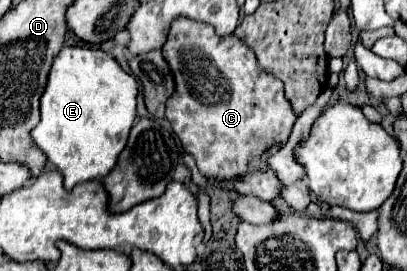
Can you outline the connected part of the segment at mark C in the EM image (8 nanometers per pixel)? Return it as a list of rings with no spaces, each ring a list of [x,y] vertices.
[[[190,18],[172,20],[166,44],[162,46],[162,56],[176,82],[174,94],[166,100],[166,118],[180,138],[184,152],[196,160],[200,174],[214,180],[234,180],[246,172],[266,170],[266,160],[286,144],[298,118],[286,102],[282,80],[264,68],[260,70],[260,66],[256,66],[256,54],[236,34],[220,36],[210,24]]]

